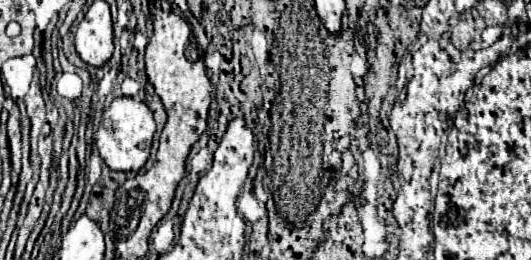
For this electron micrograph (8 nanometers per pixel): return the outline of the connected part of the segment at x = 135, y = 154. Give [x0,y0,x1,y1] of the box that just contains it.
[94,97,155,171]

